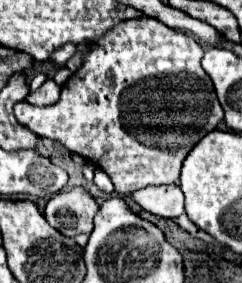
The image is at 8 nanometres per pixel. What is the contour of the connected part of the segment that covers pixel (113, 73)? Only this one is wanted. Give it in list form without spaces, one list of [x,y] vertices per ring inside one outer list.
[[[150,16],[126,20],[112,28],[108,36],[88,44],[90,52],[84,58],[82,68],[70,76],[66,86],[62,86],[60,102],[52,108],[32,106],[26,100],[16,102],[16,120],[38,136],[60,140],[70,152],[76,152],[102,168],[112,178],[120,196],[130,196],[146,186],[176,184],[186,154],[200,138],[222,122],[222,108],[214,94],[214,84],[200,66],[202,46],[194,38],[160,24]]]

